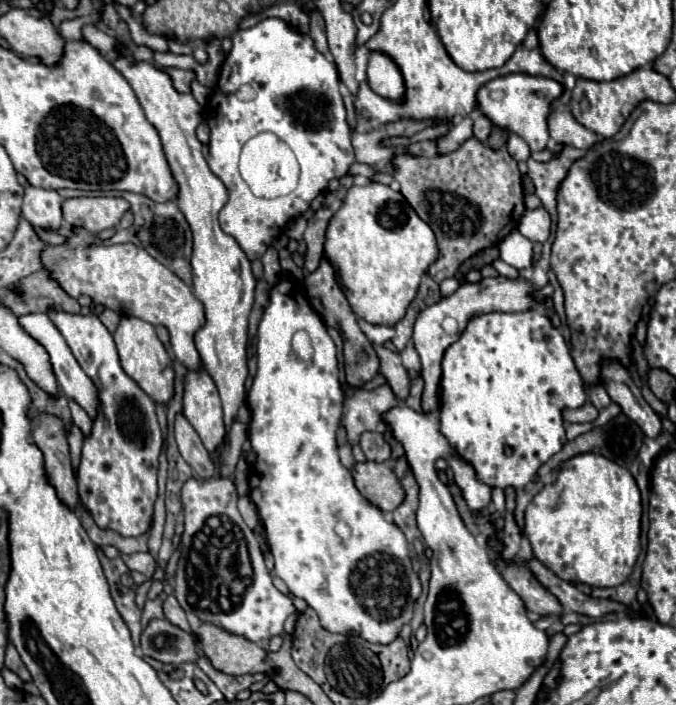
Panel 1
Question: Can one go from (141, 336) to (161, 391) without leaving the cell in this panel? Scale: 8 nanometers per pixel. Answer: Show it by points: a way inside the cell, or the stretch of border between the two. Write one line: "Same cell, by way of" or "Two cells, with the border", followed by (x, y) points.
Same cell, by way of (153, 362)

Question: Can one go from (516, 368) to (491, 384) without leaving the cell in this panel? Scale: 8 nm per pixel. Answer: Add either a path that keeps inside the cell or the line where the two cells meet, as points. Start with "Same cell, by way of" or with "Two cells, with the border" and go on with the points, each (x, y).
Same cell, by way of (509, 382)

